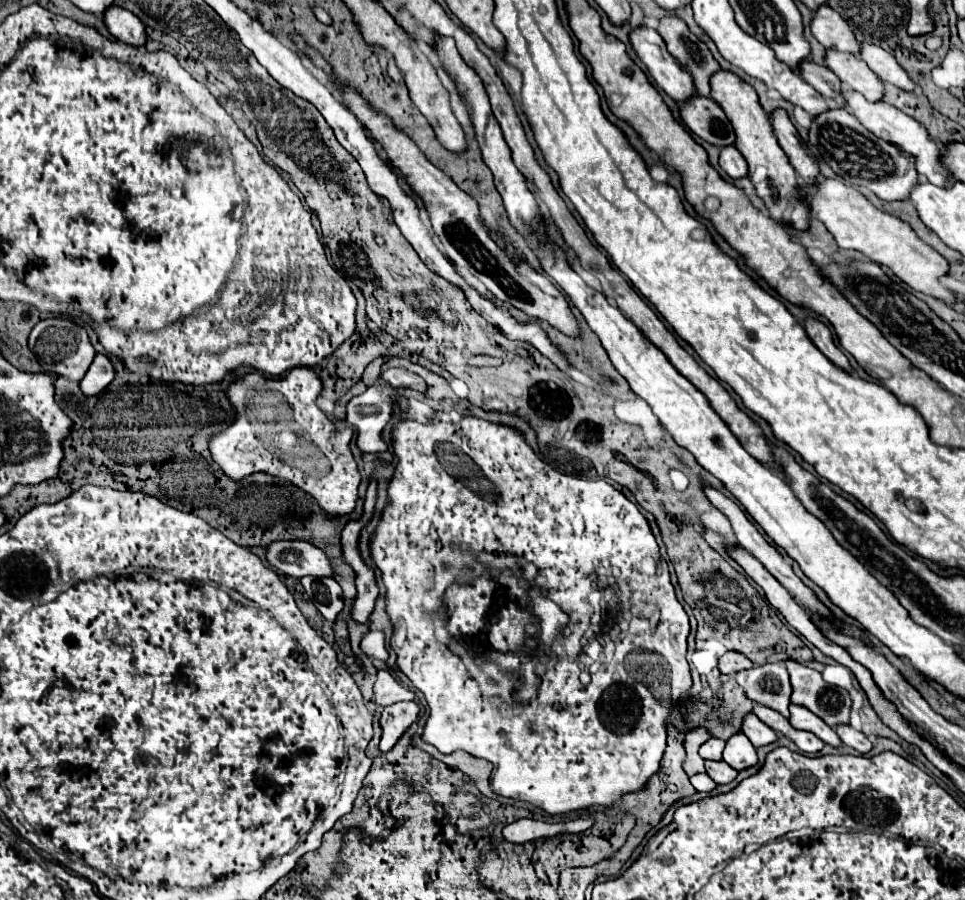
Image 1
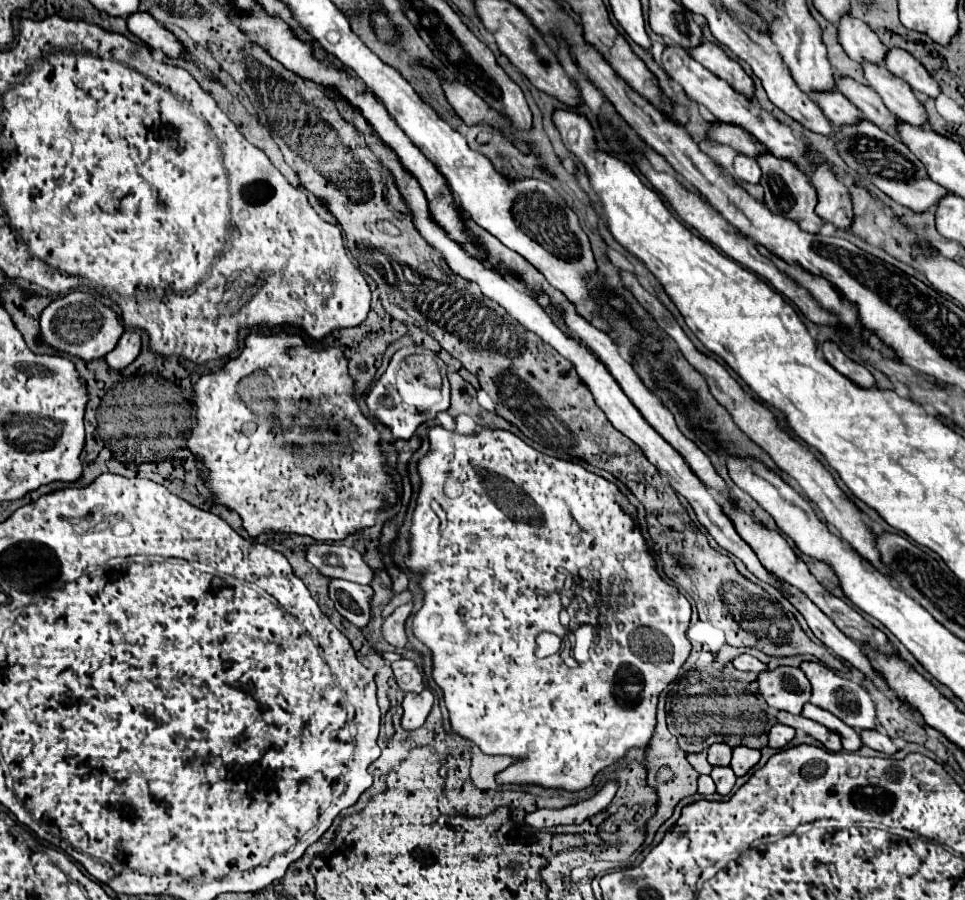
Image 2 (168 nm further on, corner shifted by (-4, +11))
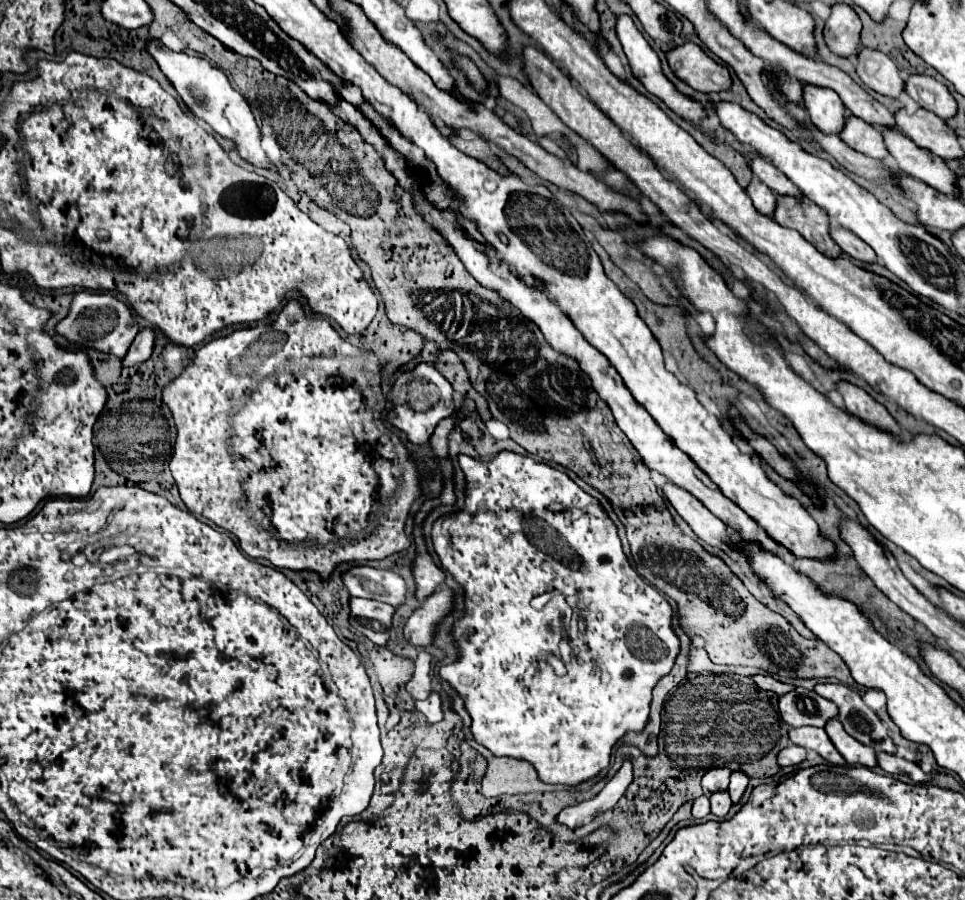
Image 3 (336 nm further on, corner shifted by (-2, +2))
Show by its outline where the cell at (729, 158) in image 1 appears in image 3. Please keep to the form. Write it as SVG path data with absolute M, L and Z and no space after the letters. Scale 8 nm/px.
M752 179L746 187L748 197L752 199L754 207L764 213L764 215L772 215L772 207L774 207L774 191L770 191L764 183L760 183L758 179Z

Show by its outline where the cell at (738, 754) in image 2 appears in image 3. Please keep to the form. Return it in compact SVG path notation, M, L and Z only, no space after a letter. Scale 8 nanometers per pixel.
M732 771L732 775L730 775L730 787L728 787L732 803L738 803L738 799L742 797L742 793L746 789L746 785L748 785L748 775L744 771Z

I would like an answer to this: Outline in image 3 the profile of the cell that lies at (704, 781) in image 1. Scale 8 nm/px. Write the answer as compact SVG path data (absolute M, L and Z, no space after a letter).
M706 795L694 799L694 805L692 805L692 817L696 819L704 819L706 815L710 815L710 799Z

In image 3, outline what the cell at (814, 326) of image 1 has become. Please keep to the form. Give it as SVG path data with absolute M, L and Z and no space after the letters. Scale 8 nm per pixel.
M838 381L836 391L844 397L844 405L848 413L860 415L862 419L868 419L868 423L876 423L876 427L886 427L896 437L900 437L900 427L892 419L892 415L886 411L886 407L876 399L872 399L862 387L856 387L848 381Z

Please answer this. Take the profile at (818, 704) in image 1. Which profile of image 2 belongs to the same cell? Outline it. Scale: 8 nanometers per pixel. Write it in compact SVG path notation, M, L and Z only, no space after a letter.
M804 662L800 668L808 676L808 680L812 682L812 698L810 698L812 704L832 712L834 716L838 716L842 722L846 722L848 726L852 726L856 730L872 730L872 728L878 726L878 722L876 722L876 704L862 686L854 684L848 678L838 676L836 672L828 670L826 666L822 666L818 662Z

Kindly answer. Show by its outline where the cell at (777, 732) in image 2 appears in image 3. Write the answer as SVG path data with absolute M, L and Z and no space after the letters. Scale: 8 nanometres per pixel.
M790 745L790 747L782 749L776 759L778 759L778 763L780 763L782 767L784 767L784 765L798 765L800 761L806 759L806 749L800 747L800 745Z

